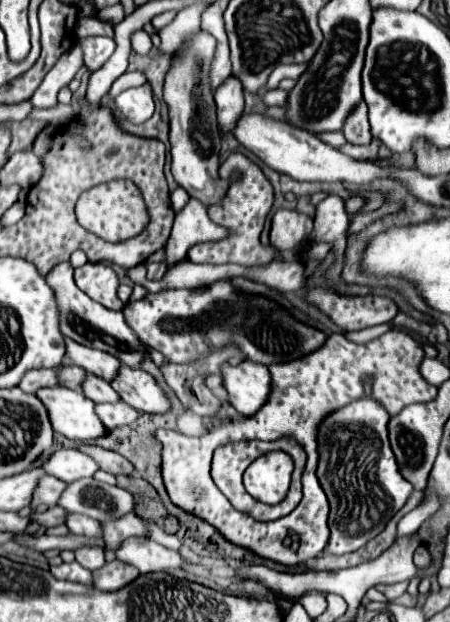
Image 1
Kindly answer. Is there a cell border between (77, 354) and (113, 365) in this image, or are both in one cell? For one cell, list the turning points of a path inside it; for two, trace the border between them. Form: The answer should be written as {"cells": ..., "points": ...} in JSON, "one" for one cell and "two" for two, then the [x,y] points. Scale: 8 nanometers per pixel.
{"cells":"one","points":[[95,362]]}

